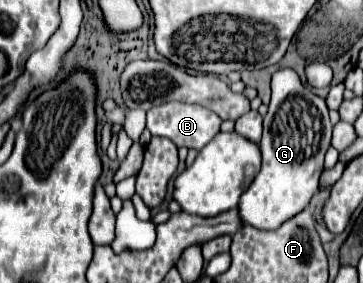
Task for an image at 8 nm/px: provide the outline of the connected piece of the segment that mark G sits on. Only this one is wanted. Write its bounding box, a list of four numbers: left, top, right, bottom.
[238,69,332,229]

